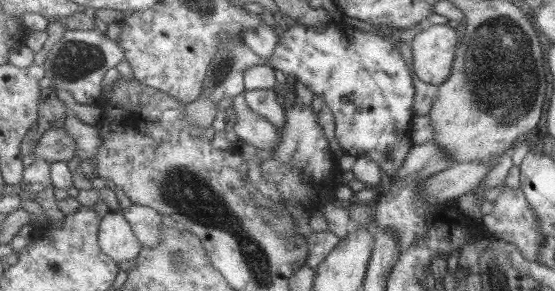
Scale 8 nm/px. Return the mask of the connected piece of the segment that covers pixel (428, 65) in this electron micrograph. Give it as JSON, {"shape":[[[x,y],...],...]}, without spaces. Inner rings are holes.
{"shape":[[[445,24],[424,25],[411,42],[412,66],[415,76],[439,86],[450,73],[457,36]]]}

